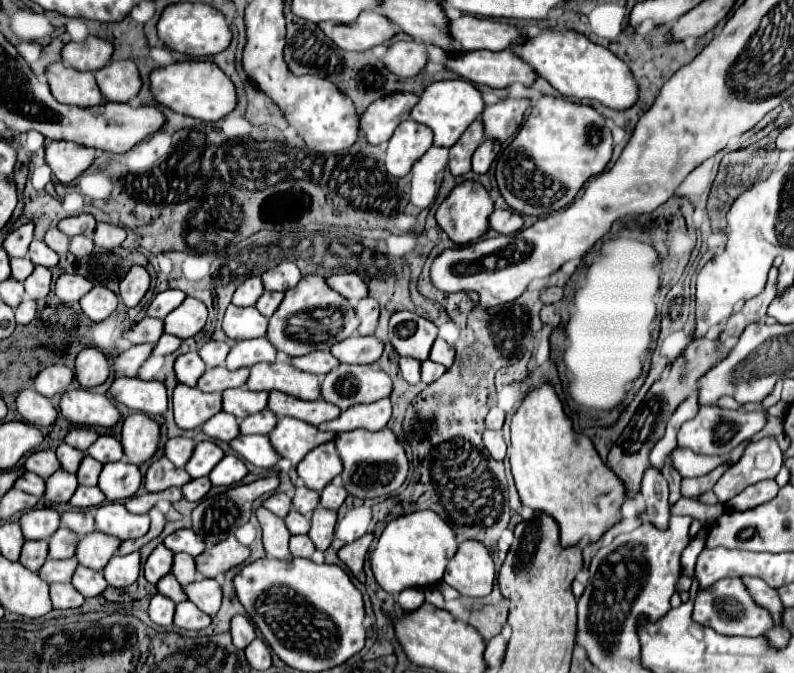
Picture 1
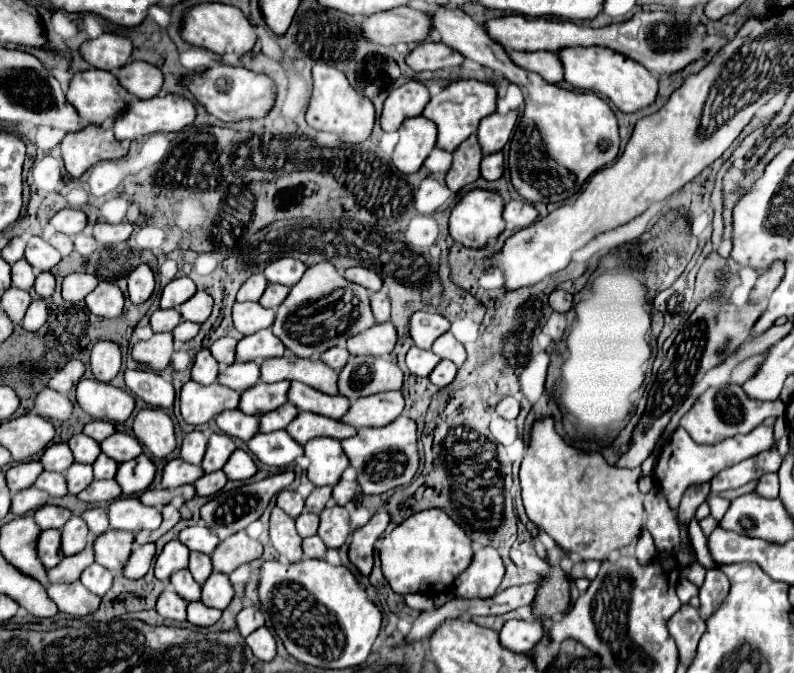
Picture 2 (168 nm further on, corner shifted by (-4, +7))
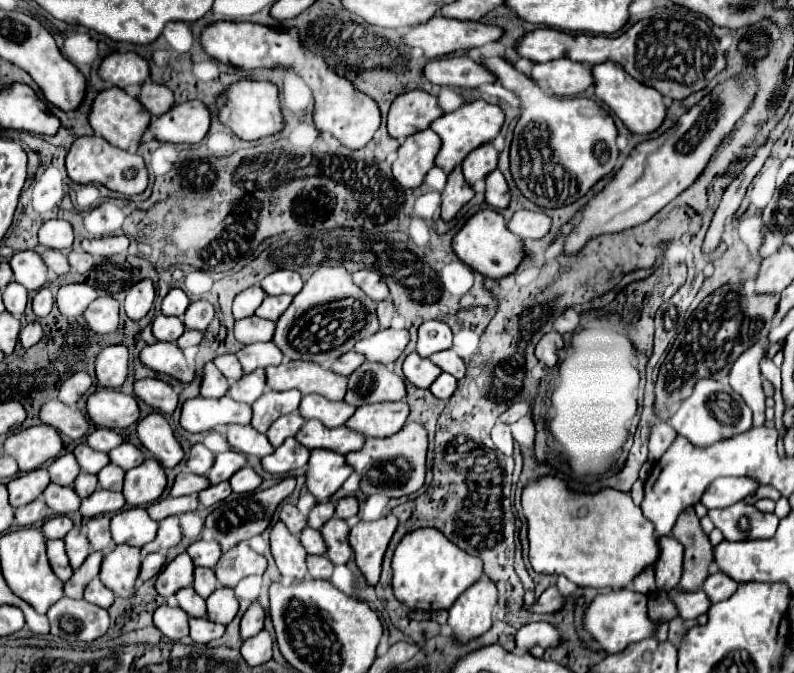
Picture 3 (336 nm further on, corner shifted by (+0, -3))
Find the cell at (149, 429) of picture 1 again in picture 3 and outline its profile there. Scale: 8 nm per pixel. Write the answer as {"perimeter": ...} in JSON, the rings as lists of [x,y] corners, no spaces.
{"perimeter":[[[152,412],[138,422],[138,438],[164,468],[174,468],[184,458],[174,430],[160,412]]]}

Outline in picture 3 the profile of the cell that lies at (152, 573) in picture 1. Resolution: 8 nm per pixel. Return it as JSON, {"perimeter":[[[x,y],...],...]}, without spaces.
{"perimeter":[[[180,554],[170,564],[166,564],[166,568],[158,574],[158,578],[156,578],[158,594],[168,598],[168,596],[176,594],[176,590],[192,586],[192,578],[194,578],[192,574],[194,574],[192,558],[188,554]]]}

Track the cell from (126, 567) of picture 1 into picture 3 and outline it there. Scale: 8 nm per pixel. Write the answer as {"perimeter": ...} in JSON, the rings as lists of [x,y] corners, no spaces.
{"perimeter":[[[156,552],[156,554],[148,554],[144,560],[142,560],[142,570],[140,570],[140,578],[138,578],[138,584],[154,578],[160,574],[160,570],[164,568],[166,564],[166,552]]]}

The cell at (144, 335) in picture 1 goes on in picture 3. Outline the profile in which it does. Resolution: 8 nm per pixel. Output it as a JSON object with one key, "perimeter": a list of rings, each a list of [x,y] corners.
{"perimeter":[[[160,314],[152,324],[152,332],[162,342],[176,342],[184,334],[184,324],[180,318],[170,318]]]}

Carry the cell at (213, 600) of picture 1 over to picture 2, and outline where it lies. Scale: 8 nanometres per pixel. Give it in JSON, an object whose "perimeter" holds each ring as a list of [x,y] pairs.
{"perimeter":[[[212,572],[212,576],[202,584],[202,602],[206,606],[224,610],[230,604],[232,596],[234,596],[234,590],[226,574]]]}

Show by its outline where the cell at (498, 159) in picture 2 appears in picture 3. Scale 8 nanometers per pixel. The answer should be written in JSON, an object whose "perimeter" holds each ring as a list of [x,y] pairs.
{"perimeter":[[[494,170],[486,178],[486,202],[500,210],[510,206],[510,190],[500,170]]]}

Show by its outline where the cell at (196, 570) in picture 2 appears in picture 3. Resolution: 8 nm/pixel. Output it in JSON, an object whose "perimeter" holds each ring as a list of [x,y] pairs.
{"perimeter":[[[196,568],[194,570],[194,584],[192,586],[194,586],[194,590],[202,598],[208,598],[216,590],[216,586],[218,586],[214,570],[212,568]]]}

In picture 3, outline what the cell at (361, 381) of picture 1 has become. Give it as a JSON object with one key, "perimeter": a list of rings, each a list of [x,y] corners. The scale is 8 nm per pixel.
{"perimeter":[[[364,362],[352,372],[344,402],[352,406],[374,404],[374,402],[396,402],[406,394],[406,384],[388,366],[378,362]]]}

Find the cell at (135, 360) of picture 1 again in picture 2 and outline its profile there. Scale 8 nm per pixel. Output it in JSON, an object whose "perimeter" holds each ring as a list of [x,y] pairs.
{"perimeter":[[[170,332],[154,334],[150,340],[136,342],[132,346],[132,358],[144,368],[154,370],[154,372],[160,372],[166,368],[172,352],[174,352],[174,340]]]}

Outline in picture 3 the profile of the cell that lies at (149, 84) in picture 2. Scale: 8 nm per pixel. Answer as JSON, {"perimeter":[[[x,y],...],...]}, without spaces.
{"perimeter":[[[146,82],[140,86],[140,92],[136,96],[146,110],[150,110],[154,116],[166,114],[174,106],[174,92],[162,84]]]}

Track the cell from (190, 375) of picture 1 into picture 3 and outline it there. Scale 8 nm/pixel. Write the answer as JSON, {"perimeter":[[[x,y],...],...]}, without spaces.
{"perimeter":[[[210,362],[204,368],[204,382],[202,382],[202,396],[204,398],[222,398],[228,392],[228,380],[220,374],[220,370]]]}

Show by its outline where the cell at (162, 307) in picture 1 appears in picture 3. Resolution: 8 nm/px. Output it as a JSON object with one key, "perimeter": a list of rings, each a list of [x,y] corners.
{"perimeter":[[[174,288],[174,290],[170,290],[170,292],[166,294],[166,298],[164,298],[164,302],[162,302],[162,312],[164,312],[166,316],[182,316],[182,314],[186,312],[188,304],[190,304],[190,300],[188,300],[188,296],[184,294],[184,290]]]}

